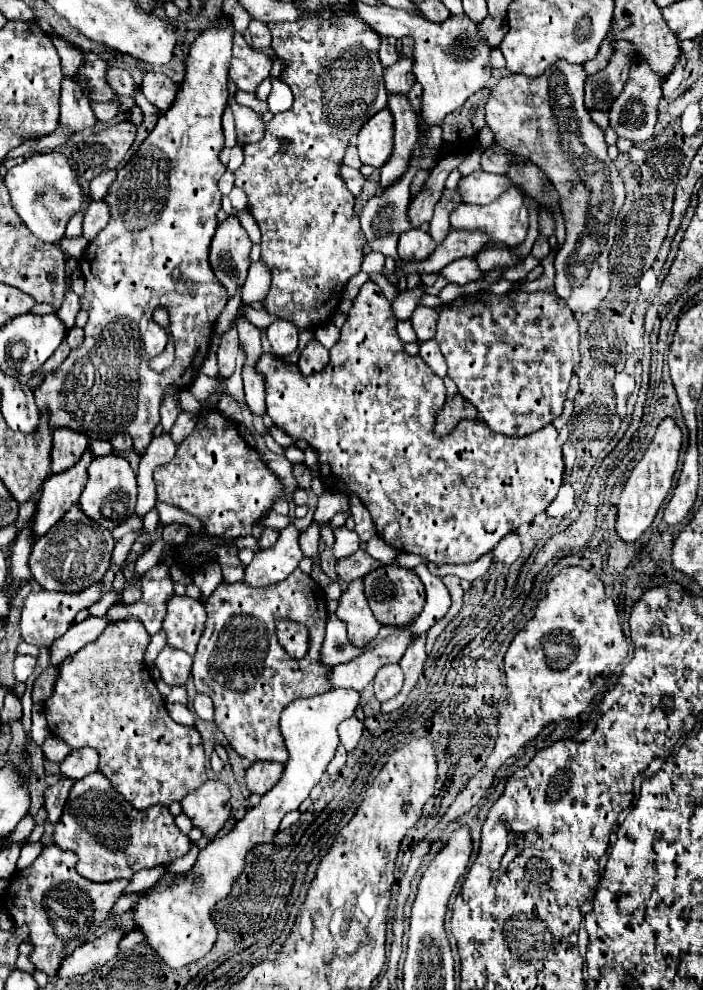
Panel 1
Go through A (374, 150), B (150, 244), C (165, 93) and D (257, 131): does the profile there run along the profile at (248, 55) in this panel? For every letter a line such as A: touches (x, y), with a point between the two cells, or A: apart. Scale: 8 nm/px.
A: apart
B: touches (231, 54)
C: apart
D: touches (234, 82)

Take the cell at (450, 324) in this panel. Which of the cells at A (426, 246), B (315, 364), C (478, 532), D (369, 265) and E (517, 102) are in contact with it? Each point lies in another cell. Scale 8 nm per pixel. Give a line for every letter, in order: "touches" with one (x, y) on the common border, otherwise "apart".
A: apart
B: apart
C: touches (510, 434)
D: apart
E: touches (563, 300)

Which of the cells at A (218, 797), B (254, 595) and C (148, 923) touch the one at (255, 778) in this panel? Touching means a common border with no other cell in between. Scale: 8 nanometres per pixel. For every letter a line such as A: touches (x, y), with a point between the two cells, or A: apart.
A: apart
B: touches (267, 760)
C: touches (276, 782)

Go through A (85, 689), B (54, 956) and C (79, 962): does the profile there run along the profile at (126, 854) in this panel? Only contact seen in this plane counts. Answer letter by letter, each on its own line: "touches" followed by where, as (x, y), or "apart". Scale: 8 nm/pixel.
A: touches (125, 797)
B: touches (82, 874)
C: apart

